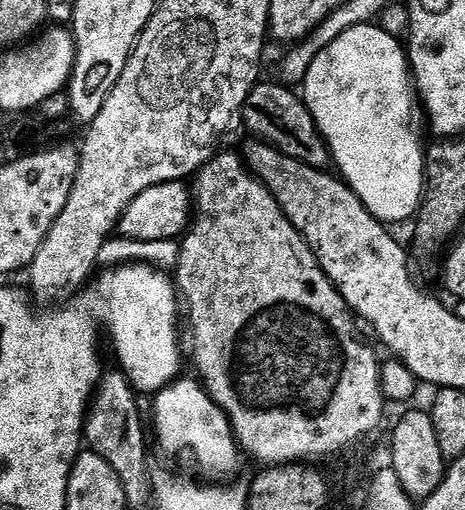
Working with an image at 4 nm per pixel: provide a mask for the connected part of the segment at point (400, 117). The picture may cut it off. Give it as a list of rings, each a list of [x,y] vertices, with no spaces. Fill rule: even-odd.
[[[370,22],[346,29],[316,52],[302,71],[302,100],[328,146],[331,162],[336,162],[339,178],[374,218],[392,225],[408,218],[409,222],[424,200],[426,123],[420,120],[418,87],[412,84],[403,45],[376,26]]]

